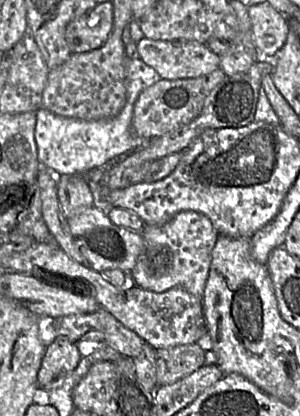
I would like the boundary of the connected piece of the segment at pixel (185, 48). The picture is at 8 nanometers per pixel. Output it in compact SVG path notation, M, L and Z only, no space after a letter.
M143 37L137 42L140 59L162 79L197 78L220 68L220 57L196 41L161 41Z

